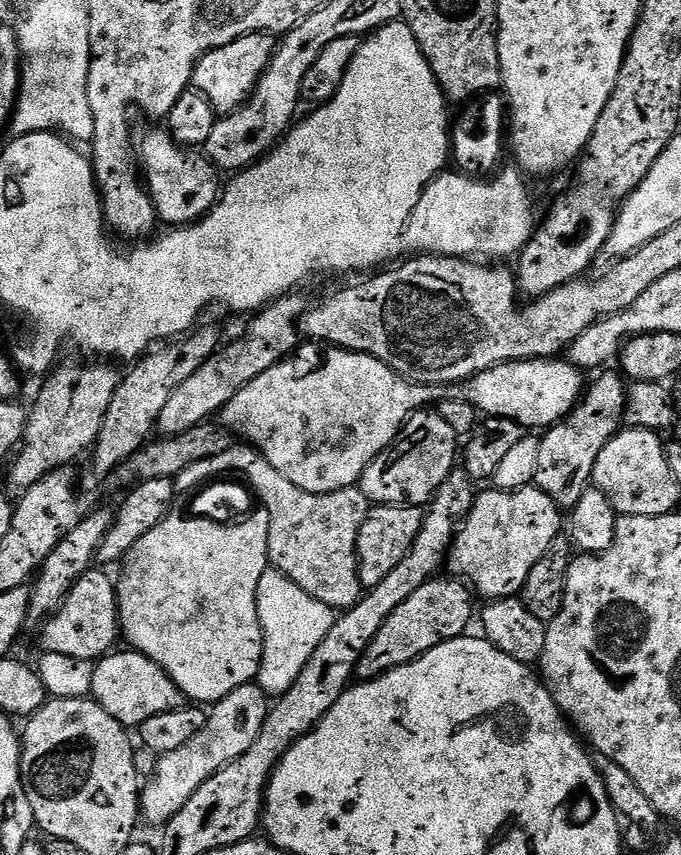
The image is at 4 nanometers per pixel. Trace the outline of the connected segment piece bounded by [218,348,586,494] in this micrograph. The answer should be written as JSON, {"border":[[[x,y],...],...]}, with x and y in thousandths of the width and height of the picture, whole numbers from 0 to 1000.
{"border":[[[493,407],[493,416],[482,421],[482,430],[470,430],[464,440],[451,440],[448,444],[433,444],[423,430],[411,430],[407,426],[379,437],[373,447],[355,451],[355,456],[349,456],[349,461],[332,470],[332,475],[320,483],[320,491],[348,511],[360,510],[364,513],[360,516],[383,529],[391,540],[396,540],[396,545],[414,554],[414,559],[426,559],[438,573],[449,573],[455,578],[485,578],[504,571],[524,570],[537,545],[543,545],[555,531],[561,531],[580,517],[589,498],[609,482],[627,478],[648,468],[677,467],[695,473],[700,483],[712,488],[742,487],[772,503],[803,503],[836,487],[852,471],[860,457],[858,440],[853,432],[828,419],[750,421],[747,426],[733,426],[702,436],[692,444],[680,446],[677,454],[656,454],[639,449],[609,449],[543,414]]]}

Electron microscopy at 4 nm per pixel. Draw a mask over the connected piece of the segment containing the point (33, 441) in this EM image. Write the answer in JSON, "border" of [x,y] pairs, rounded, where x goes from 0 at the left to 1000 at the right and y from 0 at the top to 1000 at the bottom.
{"border":[[[135,423],[131,430],[88,428],[60,448],[66,449],[53,463],[53,474],[41,482],[29,535],[26,529],[16,539],[19,572],[41,572],[68,554],[110,544],[110,538],[140,520],[156,480],[162,480],[162,465],[167,465],[167,456],[173,456],[179,443],[178,436],[170,436],[159,426],[163,425]]]}

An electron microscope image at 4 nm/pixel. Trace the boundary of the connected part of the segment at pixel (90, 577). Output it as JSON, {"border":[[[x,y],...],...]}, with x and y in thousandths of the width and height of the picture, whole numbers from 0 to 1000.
{"border":[[[131,667],[100,692],[100,701],[63,726],[59,739],[60,759],[66,764],[91,765],[103,770],[140,774],[157,767],[178,747],[176,710],[170,703],[170,683],[153,667]]]}

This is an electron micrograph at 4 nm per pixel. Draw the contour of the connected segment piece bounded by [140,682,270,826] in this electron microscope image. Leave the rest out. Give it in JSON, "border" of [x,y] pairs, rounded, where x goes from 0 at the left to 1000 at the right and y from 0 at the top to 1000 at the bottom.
{"border":[[[372,798],[361,802],[349,802],[332,816],[326,816],[320,822],[310,825],[305,833],[305,843],[273,873],[261,877],[250,877],[250,882],[233,885],[228,890],[228,903],[210,918],[206,932],[206,949],[213,960],[239,966],[247,963],[267,943],[320,901],[330,898],[338,891],[344,891],[379,863],[385,849],[394,839],[396,827],[396,815],[380,799]]]}

